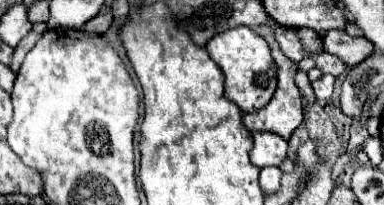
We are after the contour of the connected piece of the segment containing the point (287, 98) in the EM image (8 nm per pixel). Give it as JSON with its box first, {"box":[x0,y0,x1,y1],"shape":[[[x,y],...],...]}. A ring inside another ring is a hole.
{"box":[242,18,302,140],"shape":[[[268,18],[268,22],[264,26],[260,26],[260,32],[264,34],[264,40],[272,46],[272,56],[276,60],[276,66],[278,66],[278,86],[276,86],[276,92],[272,96],[272,100],[268,102],[268,106],[264,106],[262,110],[258,112],[250,112],[250,114],[244,114],[242,120],[244,120],[244,126],[250,130],[250,132],[274,132],[278,136],[282,136],[284,140],[290,138],[290,134],[298,128],[298,124],[302,122],[302,102],[300,102],[300,96],[298,96],[298,88],[294,84],[294,72],[296,72],[296,64],[292,60],[288,60],[280,50],[278,50],[278,44],[274,42],[272,38],[272,26],[278,26],[274,20]]]}

